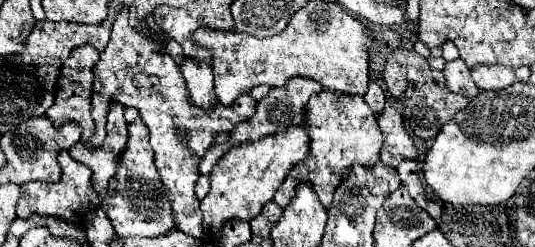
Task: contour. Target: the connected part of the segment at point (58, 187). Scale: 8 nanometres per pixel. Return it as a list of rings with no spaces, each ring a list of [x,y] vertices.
[[[66,149],[60,151],[58,161],[62,167],[60,183],[24,183],[20,187],[20,201],[16,207],[16,215],[20,219],[28,219],[30,215],[54,215],[70,223],[82,223],[100,207],[98,195],[92,193],[92,183],[90,183],[92,173],[88,171],[88,167],[76,163]]]

